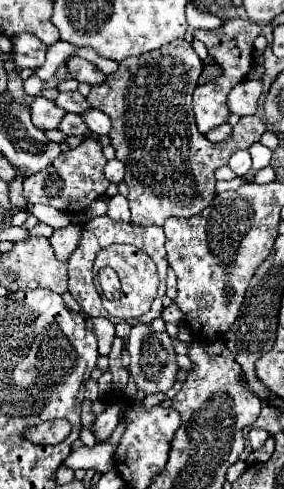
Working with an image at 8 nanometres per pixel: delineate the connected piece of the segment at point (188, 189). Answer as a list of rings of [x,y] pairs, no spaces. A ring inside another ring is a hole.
[[[183,38],[159,48],[155,52],[147,52],[147,56],[131,56],[119,62],[117,72],[109,74],[103,84],[91,88],[87,102],[91,108],[105,112],[111,118],[111,146],[115,148],[115,158],[125,164],[125,182],[129,186],[129,206],[131,206],[131,222],[135,226],[163,226],[163,222],[171,216],[195,216],[203,208],[211,204],[215,198],[215,170],[225,166],[233,152],[247,150],[251,144],[259,142],[261,134],[267,130],[265,122],[259,116],[241,118],[233,128],[229,140],[209,142],[195,124],[191,96],[197,86],[197,78],[203,70],[201,58],[193,52],[191,44]]]

